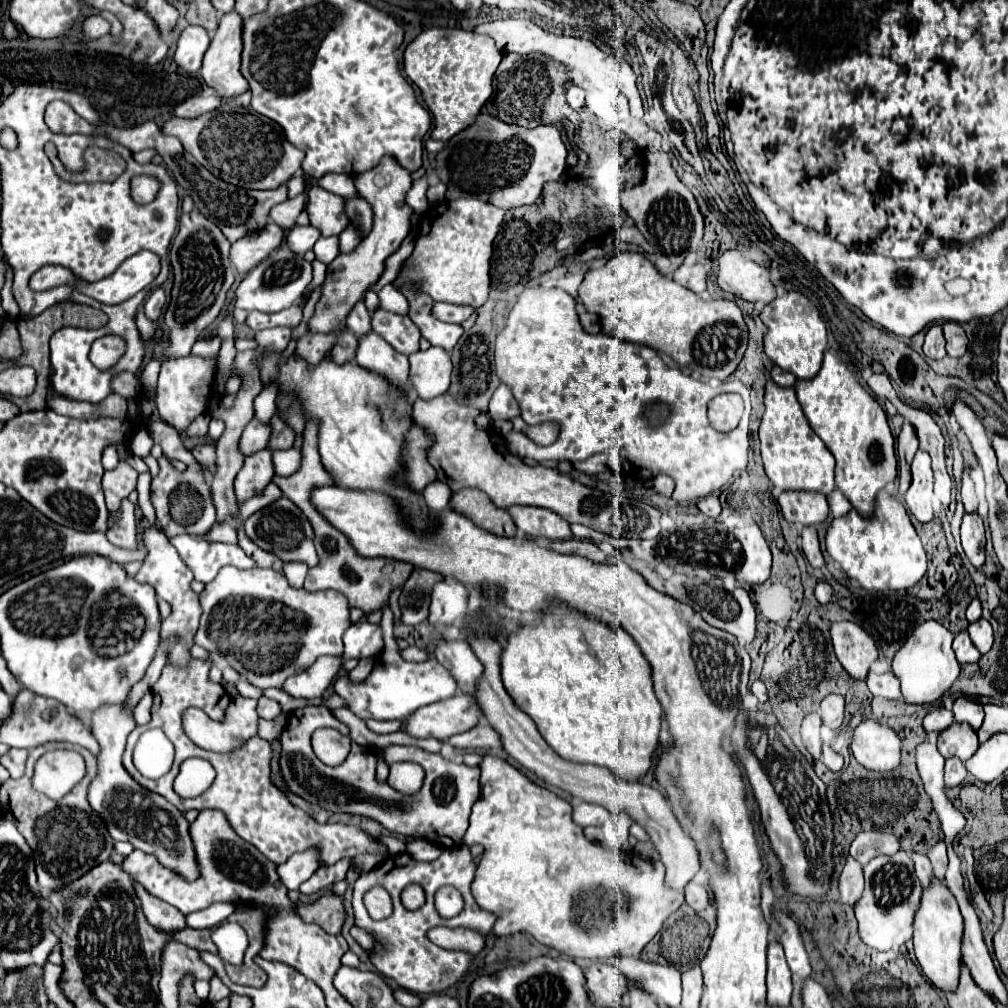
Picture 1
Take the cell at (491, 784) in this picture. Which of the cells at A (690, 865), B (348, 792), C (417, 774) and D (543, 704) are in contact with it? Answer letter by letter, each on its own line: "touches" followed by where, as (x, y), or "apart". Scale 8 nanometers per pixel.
A: touches (664, 879)
B: touches (473, 804)
C: apart
D: apart

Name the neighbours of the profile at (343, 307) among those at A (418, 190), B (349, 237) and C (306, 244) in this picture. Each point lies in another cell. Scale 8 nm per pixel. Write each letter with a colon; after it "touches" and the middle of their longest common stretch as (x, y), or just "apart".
A: touches (406, 195)
B: touches (352, 249)
C: apart

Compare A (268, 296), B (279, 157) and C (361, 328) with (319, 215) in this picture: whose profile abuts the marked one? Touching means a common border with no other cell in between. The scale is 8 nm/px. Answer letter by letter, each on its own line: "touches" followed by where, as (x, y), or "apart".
A: apart
B: apart
C: apart

